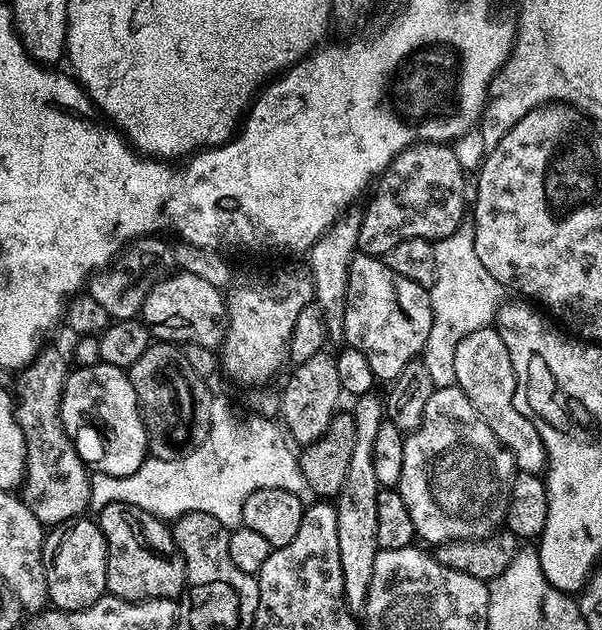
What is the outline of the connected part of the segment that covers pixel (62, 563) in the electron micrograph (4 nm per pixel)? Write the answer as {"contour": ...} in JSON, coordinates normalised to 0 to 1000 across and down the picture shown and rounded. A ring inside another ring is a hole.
{"contour":[[[123,822],[80,840],[68,884],[75,894],[81,959],[98,971],[148,965],[178,935],[178,860],[159,824]]]}

